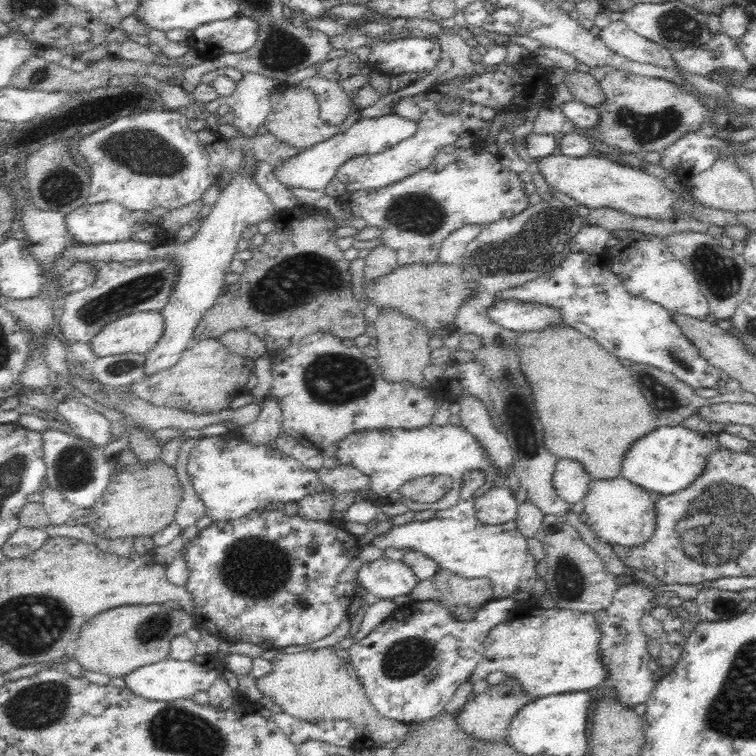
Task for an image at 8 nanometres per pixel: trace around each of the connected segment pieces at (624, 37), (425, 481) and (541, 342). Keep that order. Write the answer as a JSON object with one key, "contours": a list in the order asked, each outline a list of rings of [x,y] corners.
{"contours":[[[[622,19],[614,20],[606,28],[602,28],[599,38],[608,49],[635,62],[677,68],[676,62],[672,61],[669,48],[636,34]]],[[[429,475],[408,480],[400,486],[400,494],[416,503],[435,503],[452,490],[452,478],[445,475]]],[[[562,324],[562,328],[548,326],[540,332],[518,332],[516,345],[521,356],[520,369],[534,392],[532,398],[543,425],[546,449],[558,460],[569,458],[580,462],[591,481],[621,478],[622,460],[628,450],[658,427],[656,414],[636,380],[628,374],[628,368],[622,366],[616,356],[600,348],[594,338],[588,338],[566,324]]]]}

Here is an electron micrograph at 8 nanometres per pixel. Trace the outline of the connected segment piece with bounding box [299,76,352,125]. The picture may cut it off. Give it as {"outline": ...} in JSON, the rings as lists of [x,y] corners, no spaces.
{"outline":[[[315,76],[302,80],[299,85],[318,95],[318,109],[320,109],[319,115],[322,121],[339,125],[346,120],[352,99],[349,92],[345,91],[338,82]]]}

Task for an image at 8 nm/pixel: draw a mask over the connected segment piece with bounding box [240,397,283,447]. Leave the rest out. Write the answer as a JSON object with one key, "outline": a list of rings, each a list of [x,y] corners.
{"outline":[[[268,397],[262,403],[261,414],[258,419],[246,428],[242,428],[240,434],[244,434],[246,441],[255,446],[270,447],[266,444],[269,441],[275,441],[280,436],[282,420],[283,413],[279,402],[274,397]]]}

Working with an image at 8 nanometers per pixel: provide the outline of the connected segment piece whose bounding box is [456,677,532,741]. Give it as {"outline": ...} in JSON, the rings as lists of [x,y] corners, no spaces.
{"outline":[[[506,677],[496,685],[490,685],[485,688],[482,694],[475,695],[468,700],[466,704],[457,712],[458,725],[464,731],[470,733],[476,739],[484,741],[502,741],[504,740],[512,718],[518,714],[518,710],[525,704],[532,701],[531,697],[522,690],[522,685],[514,677]]]}

